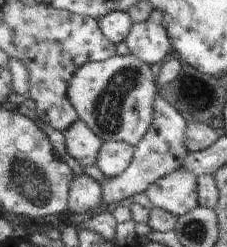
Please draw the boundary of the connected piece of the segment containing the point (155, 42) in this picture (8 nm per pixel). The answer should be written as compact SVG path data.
M149 20L133 24L126 43L130 53L155 68L165 61L174 46L163 24Z

